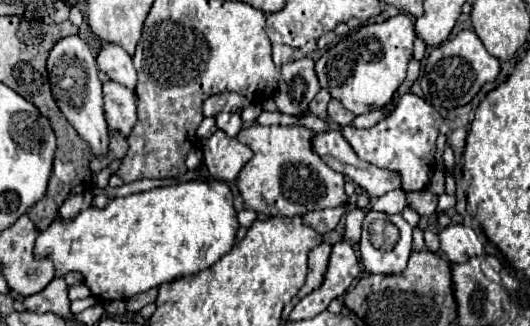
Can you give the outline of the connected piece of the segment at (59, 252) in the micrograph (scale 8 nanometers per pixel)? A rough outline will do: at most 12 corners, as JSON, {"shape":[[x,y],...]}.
{"shape":[[221,180],[113,198],[35,244],[101,302],[235,246]]}

